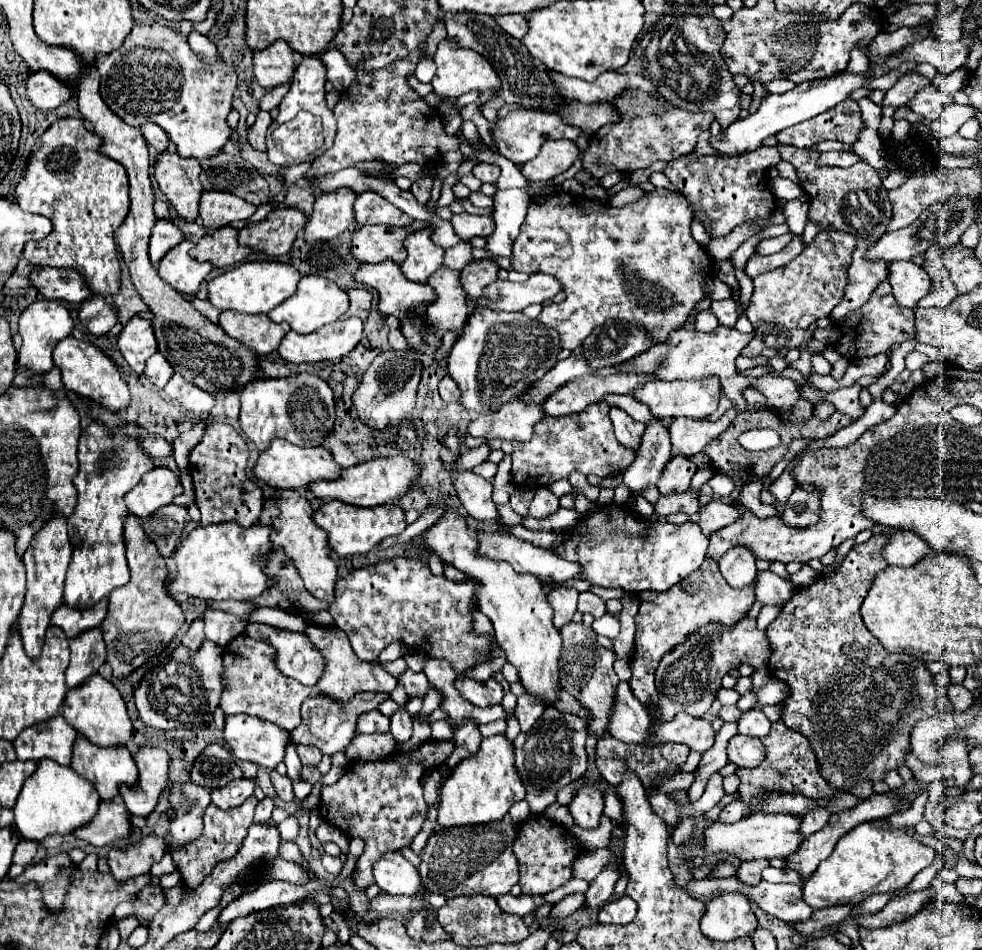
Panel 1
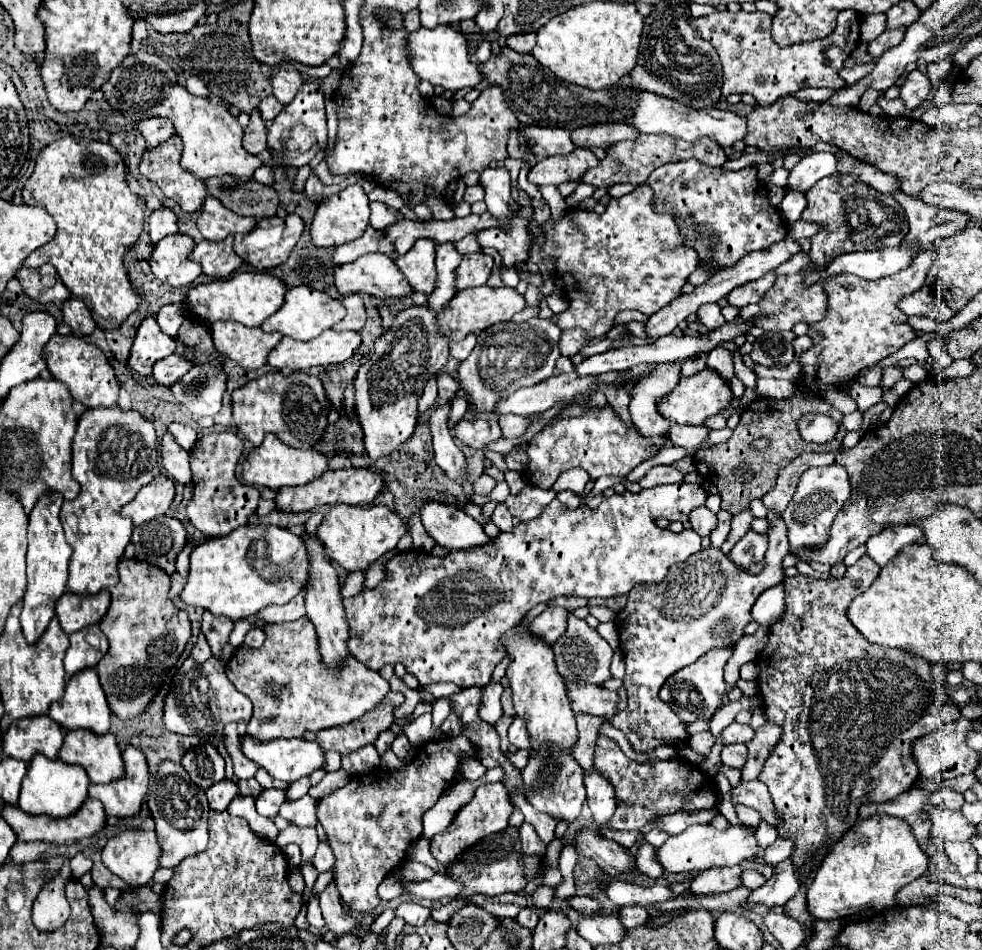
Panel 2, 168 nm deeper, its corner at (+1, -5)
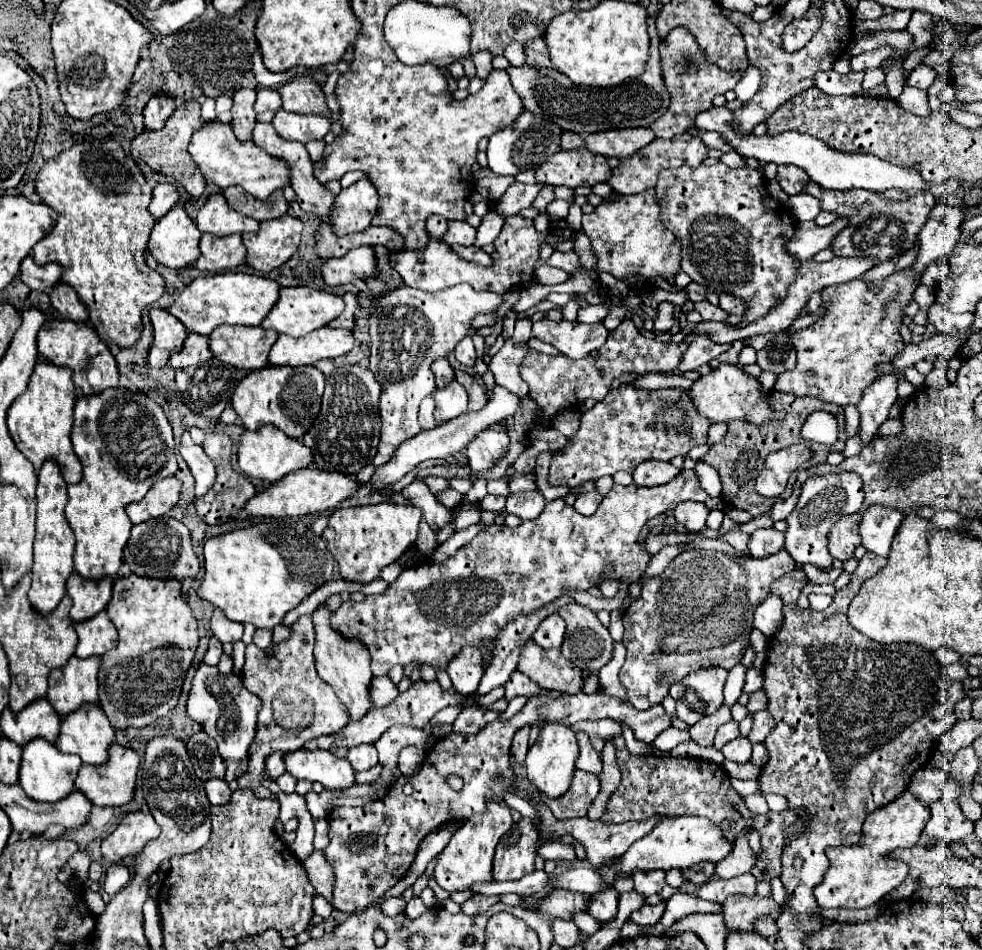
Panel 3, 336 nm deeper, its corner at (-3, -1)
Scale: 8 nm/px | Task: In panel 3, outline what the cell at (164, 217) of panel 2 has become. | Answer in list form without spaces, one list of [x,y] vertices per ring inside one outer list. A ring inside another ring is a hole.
[[[157,183],[153,189],[153,199],[149,205],[149,211],[153,213],[155,219],[163,217],[175,203],[179,203],[179,193],[175,185],[171,183]]]

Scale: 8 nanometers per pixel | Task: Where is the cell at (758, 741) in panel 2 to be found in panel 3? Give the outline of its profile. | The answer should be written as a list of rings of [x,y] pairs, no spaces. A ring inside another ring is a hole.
[[[767,709],[753,713],[753,727],[751,727],[751,733],[749,733],[749,741],[751,743],[765,741],[767,733],[771,733],[771,729],[773,729],[773,723],[775,721],[773,721],[773,717]]]

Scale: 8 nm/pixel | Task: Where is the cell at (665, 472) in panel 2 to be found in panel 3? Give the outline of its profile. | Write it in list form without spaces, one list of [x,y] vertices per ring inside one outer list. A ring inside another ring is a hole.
[[[647,461],[633,471],[633,481],[639,487],[655,487],[655,485],[669,483],[673,477],[677,477],[677,473],[679,473],[679,469],[673,467],[671,463]]]

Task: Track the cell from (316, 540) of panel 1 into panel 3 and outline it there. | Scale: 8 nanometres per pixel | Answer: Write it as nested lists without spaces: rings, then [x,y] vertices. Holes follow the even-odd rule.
[[[319,605],[317,611],[311,615],[313,625],[315,625],[317,673],[323,681],[327,681],[335,689],[337,697],[347,707],[351,721],[361,721],[367,715],[367,711],[373,707],[371,699],[369,699],[369,687],[371,687],[371,679],[373,679],[371,657],[369,657],[367,649],[363,645],[359,645],[359,641],[343,641],[343,637],[339,637],[339,633],[335,633],[335,629],[331,629],[329,615],[331,615],[331,611],[327,611],[323,605]]]

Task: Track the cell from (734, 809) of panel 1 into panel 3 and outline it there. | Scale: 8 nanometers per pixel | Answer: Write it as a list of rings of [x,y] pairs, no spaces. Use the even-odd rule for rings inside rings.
[[[761,793],[745,797],[745,803],[747,803],[747,807],[749,807],[753,813],[757,813],[757,815],[761,815],[761,813],[767,813],[767,811],[769,811],[767,801],[765,801],[765,797],[763,797]]]

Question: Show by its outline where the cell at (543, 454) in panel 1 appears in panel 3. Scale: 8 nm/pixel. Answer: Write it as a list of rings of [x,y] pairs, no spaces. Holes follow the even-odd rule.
[[[619,385],[607,393],[607,397],[581,417],[579,431],[571,437],[571,447],[563,449],[559,457],[551,457],[551,469],[549,469],[549,483],[551,485],[565,485],[565,487],[577,487],[585,481],[595,481],[603,475],[615,475],[617,471],[633,473],[635,467],[643,461],[671,461],[673,457],[681,455],[685,457],[691,447],[707,443],[707,431],[711,427],[711,421],[697,413],[693,399],[687,389],[657,389],[657,391],[645,391],[637,389],[633,385]]]

